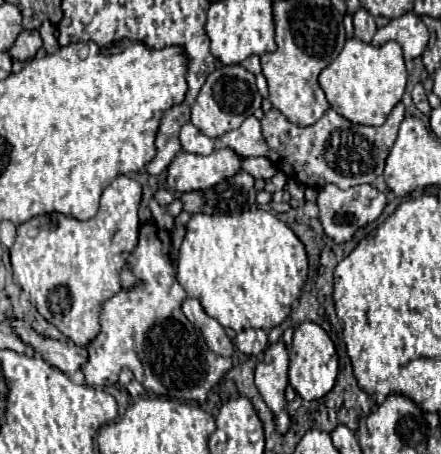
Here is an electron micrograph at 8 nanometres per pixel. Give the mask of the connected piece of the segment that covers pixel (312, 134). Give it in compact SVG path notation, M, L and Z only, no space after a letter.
M398 102L394 106L388 120L374 128L374 126L360 126L352 124L342 118L332 108L312 126L300 128L290 124L276 108L266 112L262 120L262 132L268 142L268 158L272 164L284 172L288 178L294 178L310 188L324 188L326 184L336 184L338 188L352 188L358 184L372 184L376 176L382 174L386 156L398 136L400 122L404 120L404 104Z

